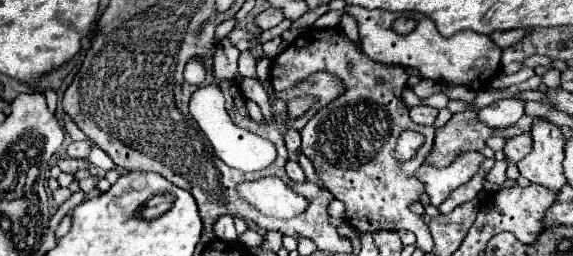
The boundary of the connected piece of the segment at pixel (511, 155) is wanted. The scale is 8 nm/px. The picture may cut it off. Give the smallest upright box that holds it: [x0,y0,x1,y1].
[503,136,531,162]

